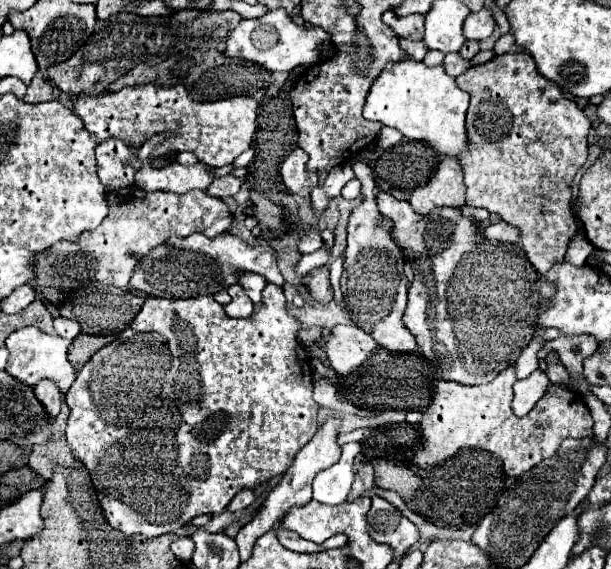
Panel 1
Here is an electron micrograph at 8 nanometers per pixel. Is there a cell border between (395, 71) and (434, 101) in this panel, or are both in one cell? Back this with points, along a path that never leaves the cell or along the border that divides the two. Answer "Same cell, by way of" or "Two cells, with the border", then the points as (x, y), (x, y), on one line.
Same cell, by way of (415, 86)

